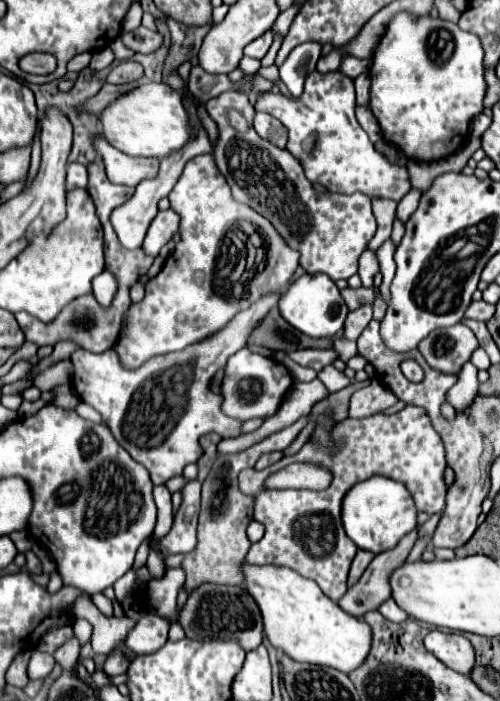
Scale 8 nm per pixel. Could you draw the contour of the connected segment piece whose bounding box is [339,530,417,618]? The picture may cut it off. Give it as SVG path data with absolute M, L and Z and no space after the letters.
M417 530L407 534L393 550L377 554L369 564L369 568L365 570L365 574L361 576L361 580L355 586L351 586L347 594L339 600L339 606L345 612L361 618L367 612L377 610L387 598L391 598L389 578L393 570L397 570L405 562L415 540L417 540Z

